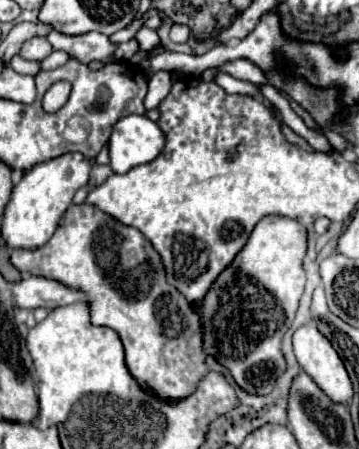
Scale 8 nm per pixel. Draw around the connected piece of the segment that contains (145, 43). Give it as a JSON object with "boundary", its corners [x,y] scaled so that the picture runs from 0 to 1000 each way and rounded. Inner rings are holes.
{"boundary":[[[396,60],[384,73],[379,73],[379,87],[390,96],[390,114],[373,122],[373,140],[390,140],[401,127],[412,127],[412,109],[429,105],[446,87],[440,87],[440,73],[423,69],[423,65],[407,65]]]}

